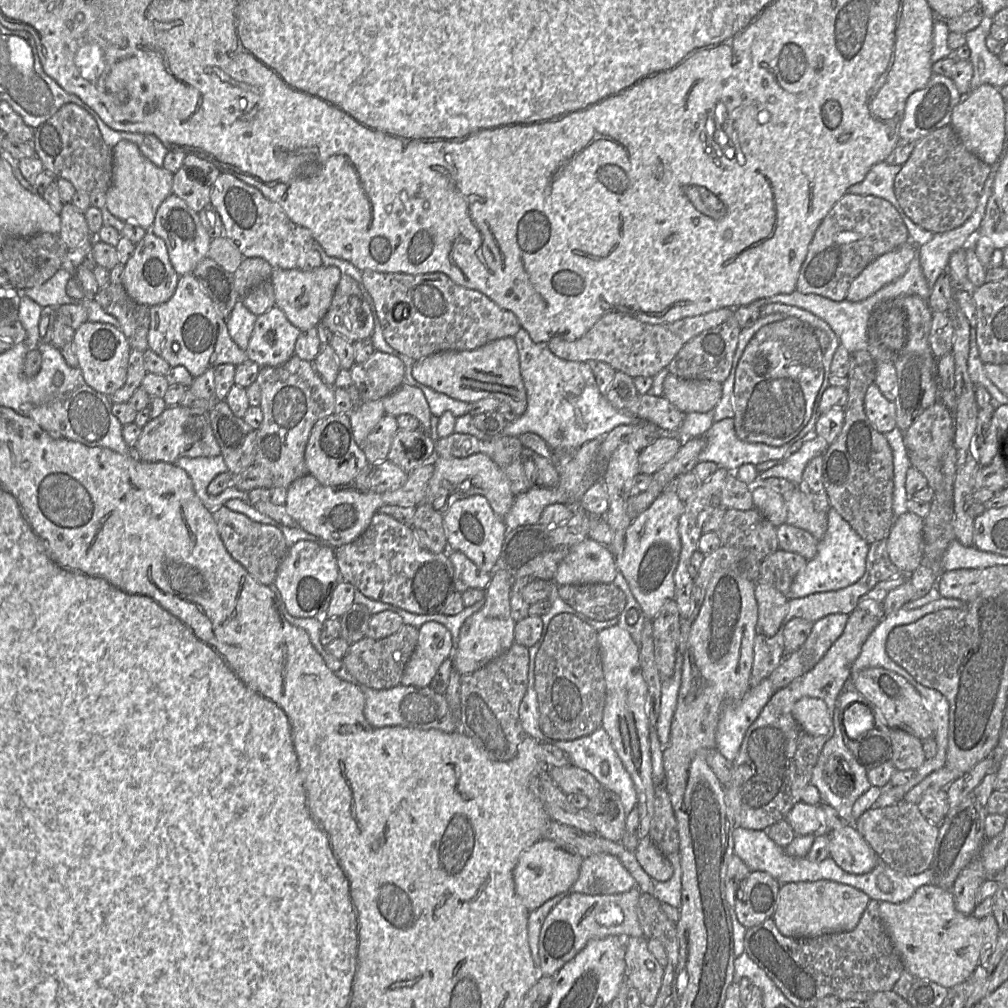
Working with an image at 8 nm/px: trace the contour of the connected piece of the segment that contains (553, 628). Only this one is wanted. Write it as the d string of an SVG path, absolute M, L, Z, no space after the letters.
M561 613L553 618L534 661L534 689L543 733L554 740L575 740L592 734L601 727L606 702L606 683L603 674L598 632L575 615Z

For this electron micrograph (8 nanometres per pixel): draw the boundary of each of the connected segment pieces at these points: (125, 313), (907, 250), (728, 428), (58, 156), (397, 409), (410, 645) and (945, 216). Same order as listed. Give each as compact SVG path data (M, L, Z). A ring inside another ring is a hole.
M121 283L100 287L94 300L120 322L120 330L132 349L144 352L148 348L150 306L135 302Z
M907 241L868 264L850 284L845 299L862 301L884 286L900 278L908 269L918 246Z
M726 418L719 422L714 422L703 437L707 440L707 446L699 454L698 462L714 462L718 467L724 468L731 473L735 473L743 464L751 463L756 466L769 460L781 460L786 455L788 448L796 442L795 439L792 439L790 442L779 447L769 446L764 443L744 442L736 435L733 418Z
M64 104L52 117L36 128L33 142L36 156L42 161L44 170L51 172L56 177L70 181L76 191L81 190L89 193L92 190L99 190L106 192L110 187L113 176L113 148L103 140L93 116L77 104Z
M402 384L392 394L382 399L386 414L398 417L401 414L410 414L421 423L421 430L430 434L433 441L437 441L437 420L431 414L429 404L423 391L417 387Z
M403 624L400 629L383 639L364 637L349 645L342 661L347 671L360 683L374 689L389 689L400 684L405 666L417 645L419 628Z
M944 126L942 128L939 128L924 138L922 138L917 145L915 146L914 150L912 151L910 157L908 160L902 165L901 170L896 175L894 180L894 193L895 196L903 209L904 213L908 218L910 218L915 224L922 227L925 230L928 230L934 234L937 233L943 233L952 229L955 229L959 226L961 226L974 212L976 209L980 196L982 194L984 184L986 182L986 179L988 178L990 173L990 165L984 163L982 160L980 160L976 155L969 152L961 140L959 139L958 135L954 131L954 129L950 126Z

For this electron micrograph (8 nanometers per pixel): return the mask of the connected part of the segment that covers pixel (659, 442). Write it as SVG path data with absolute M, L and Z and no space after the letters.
M676 435L659 437L639 453L640 473L653 475L677 454L682 443Z

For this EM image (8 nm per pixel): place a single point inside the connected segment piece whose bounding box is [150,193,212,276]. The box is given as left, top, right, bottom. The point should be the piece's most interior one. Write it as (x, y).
(187, 241)

